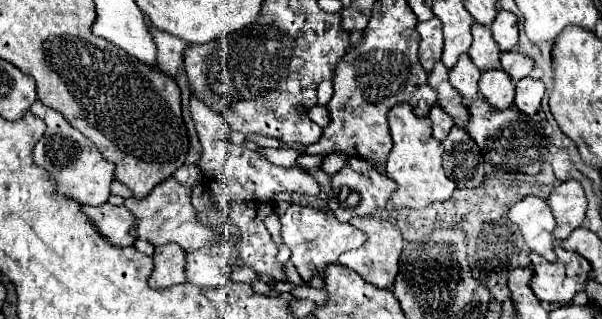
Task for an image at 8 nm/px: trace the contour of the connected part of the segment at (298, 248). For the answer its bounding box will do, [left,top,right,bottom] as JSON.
[280,204,366,282]

